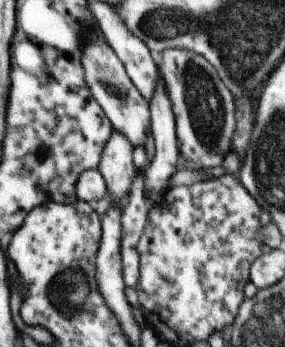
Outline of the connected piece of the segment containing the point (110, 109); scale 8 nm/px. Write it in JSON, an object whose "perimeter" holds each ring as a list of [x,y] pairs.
{"perimeter":[[[93,28],[83,30],[83,53],[81,62],[85,69],[85,78],[94,99],[100,104],[113,129],[120,132],[134,148],[144,147],[148,133],[151,133],[151,113],[149,103],[142,97],[138,88],[126,73],[124,64]]]}

